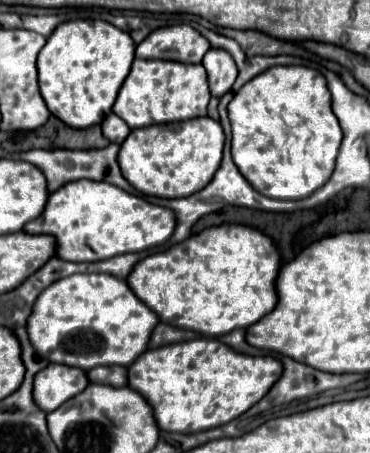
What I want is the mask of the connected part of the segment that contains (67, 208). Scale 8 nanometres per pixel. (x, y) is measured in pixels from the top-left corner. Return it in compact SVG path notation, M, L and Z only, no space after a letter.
M76 180L58 188L50 194L42 216L24 226L28 234L52 234L58 244L56 256L70 262L98 262L128 252L142 252L164 244L174 228L176 216L170 208L150 204L118 186L94 180Z

